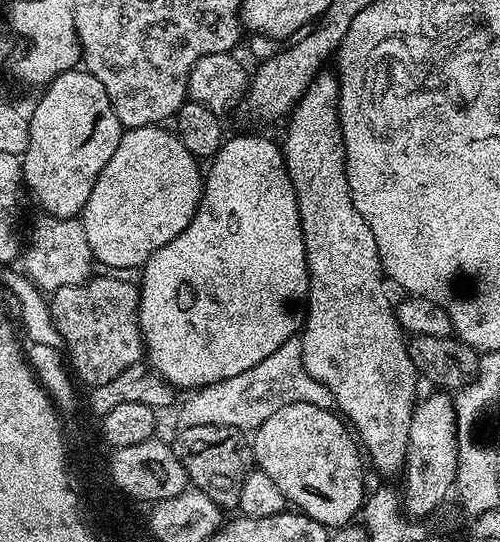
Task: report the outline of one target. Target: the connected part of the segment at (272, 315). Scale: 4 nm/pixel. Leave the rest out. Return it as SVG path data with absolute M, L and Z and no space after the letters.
M234 136L223 143L222 148L209 161L210 169L204 172L202 200L198 204L192 222L168 246L160 246L156 254L152 254L140 269L140 291L138 294L138 321L142 327L144 352L148 363L154 371L164 377L175 388L197 390L207 388L209 384L219 384L228 378L236 378L236 374L244 374L244 370L252 370L256 362L264 362L268 354L280 350L284 342L295 339L300 332L300 313L304 308L310 290L310 271L306 261L306 237L300 226L300 210L296 206L296 190L288 178L286 159L282 157L282 149L273 144L266 136Z

